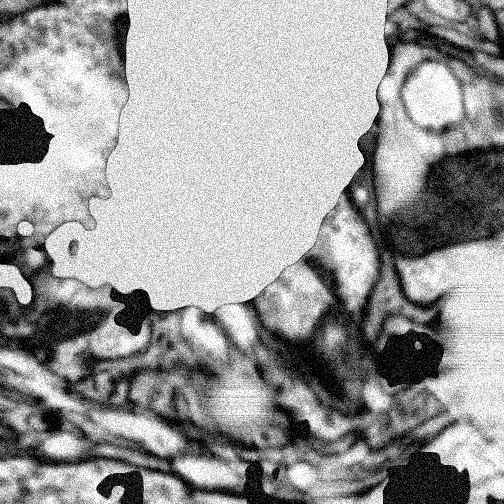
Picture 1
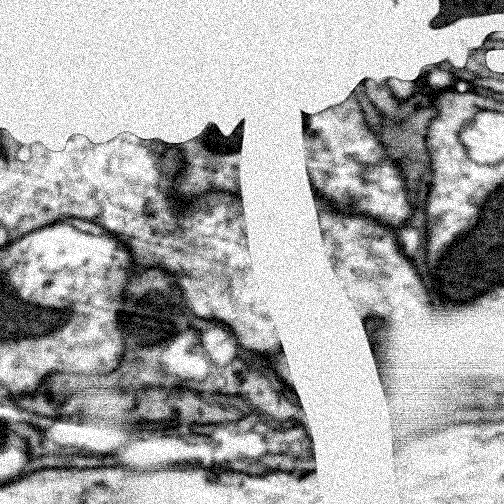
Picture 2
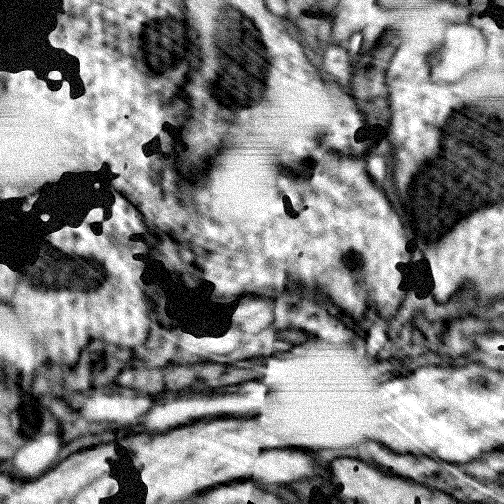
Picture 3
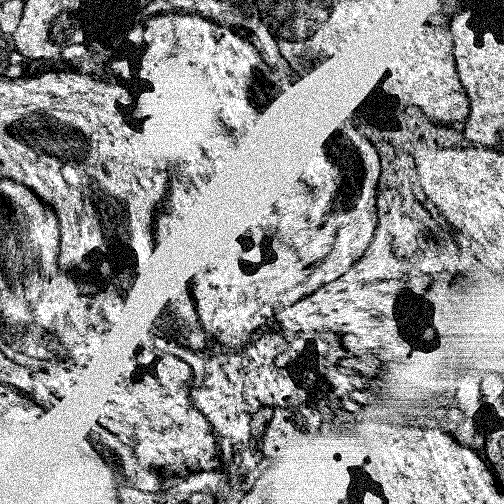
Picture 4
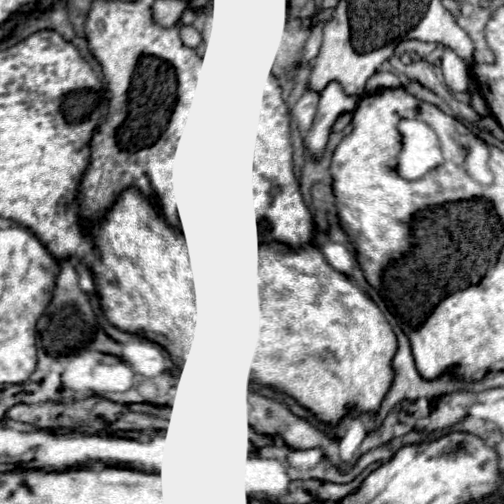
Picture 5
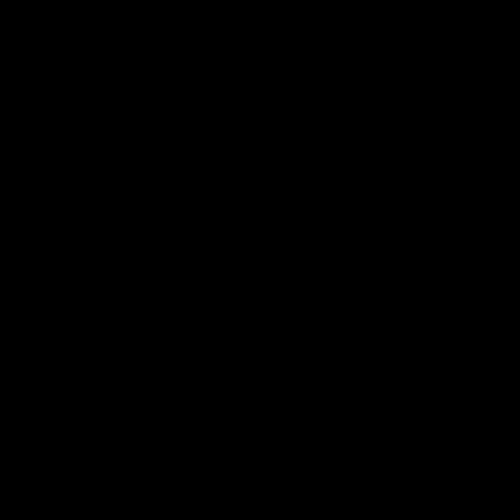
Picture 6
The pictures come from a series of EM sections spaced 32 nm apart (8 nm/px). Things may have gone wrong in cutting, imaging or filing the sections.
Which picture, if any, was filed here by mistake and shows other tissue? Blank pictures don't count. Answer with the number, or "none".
4

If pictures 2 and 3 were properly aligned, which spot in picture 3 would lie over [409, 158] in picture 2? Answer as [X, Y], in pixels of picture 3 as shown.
[369, 92]

